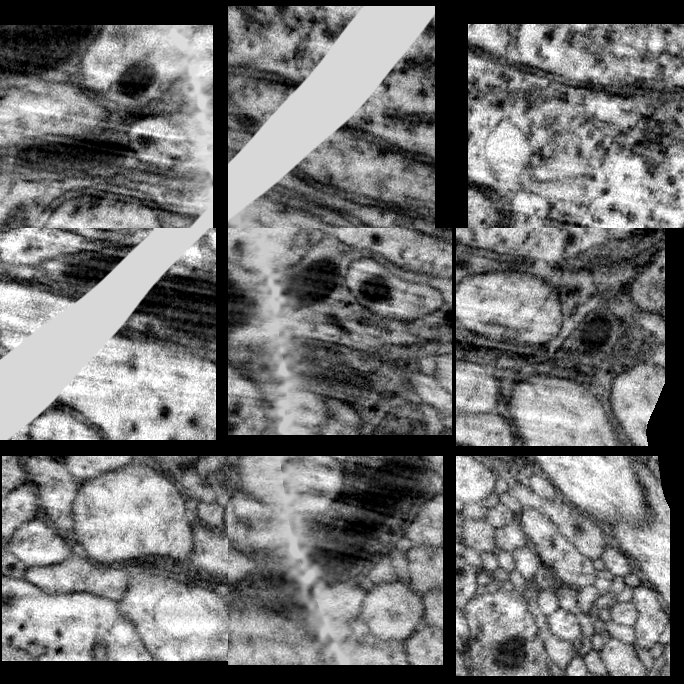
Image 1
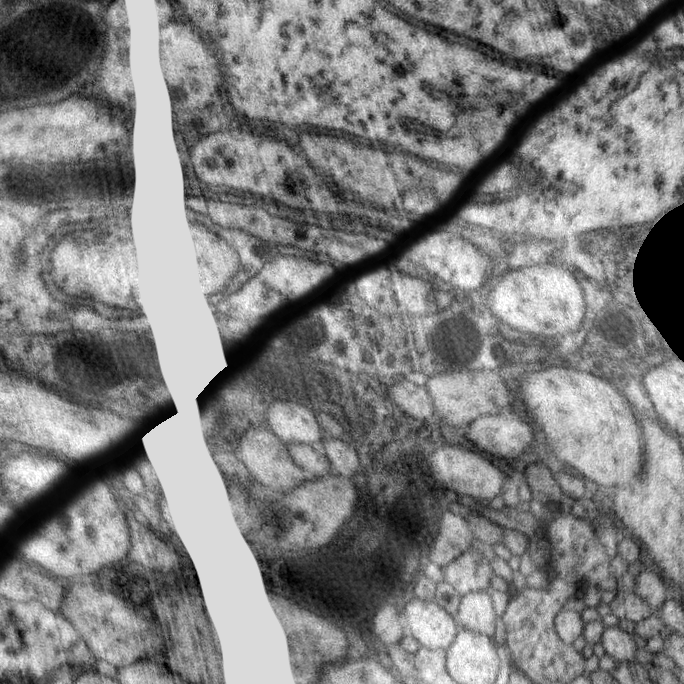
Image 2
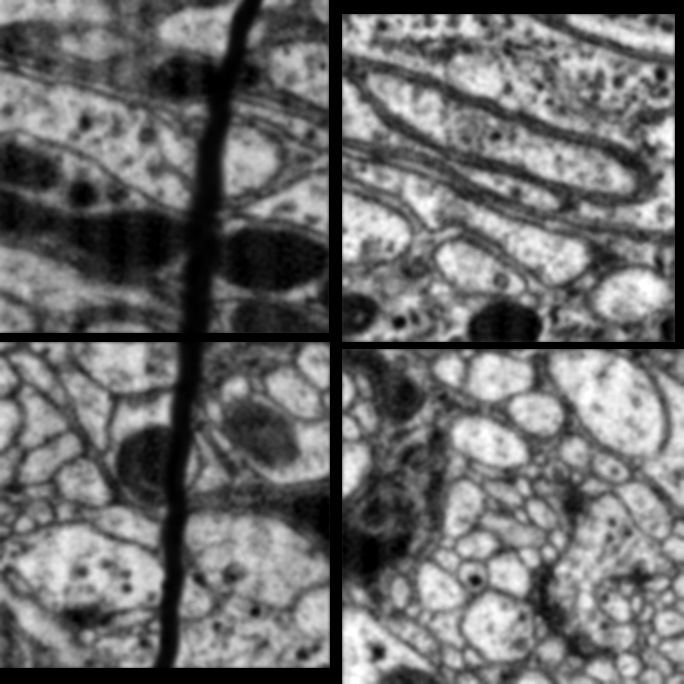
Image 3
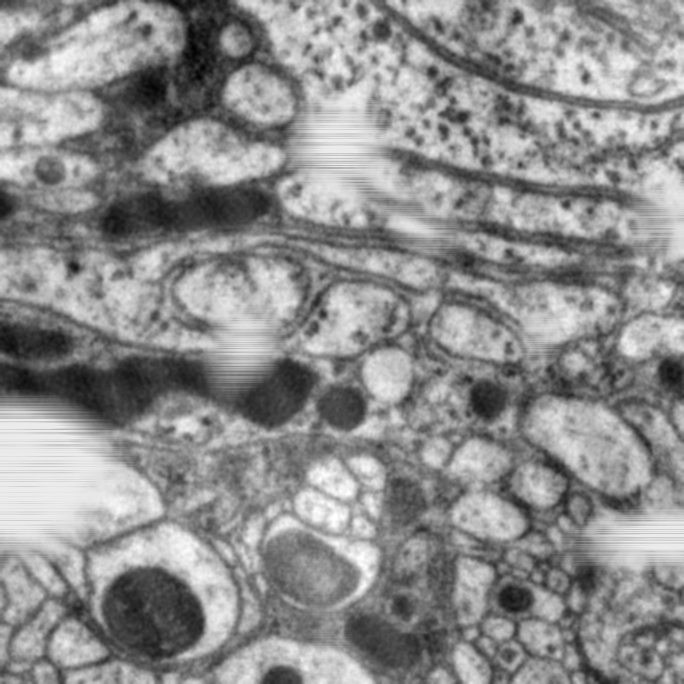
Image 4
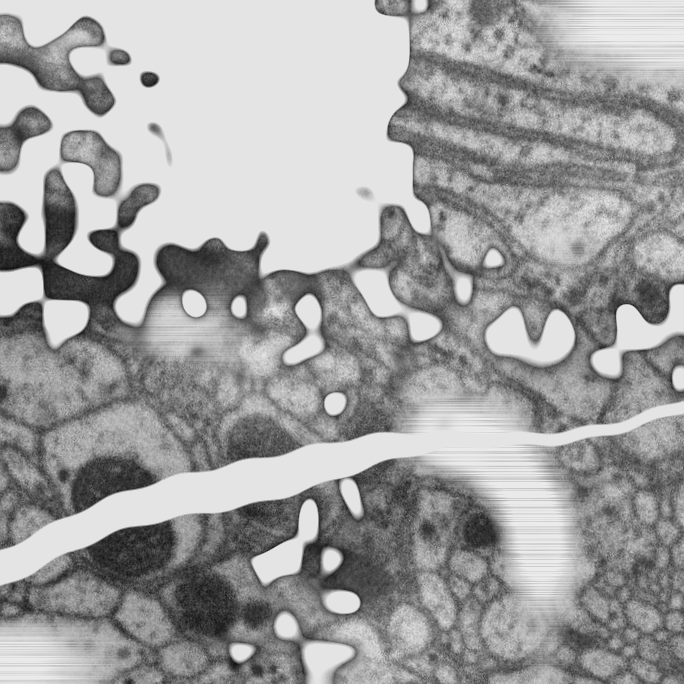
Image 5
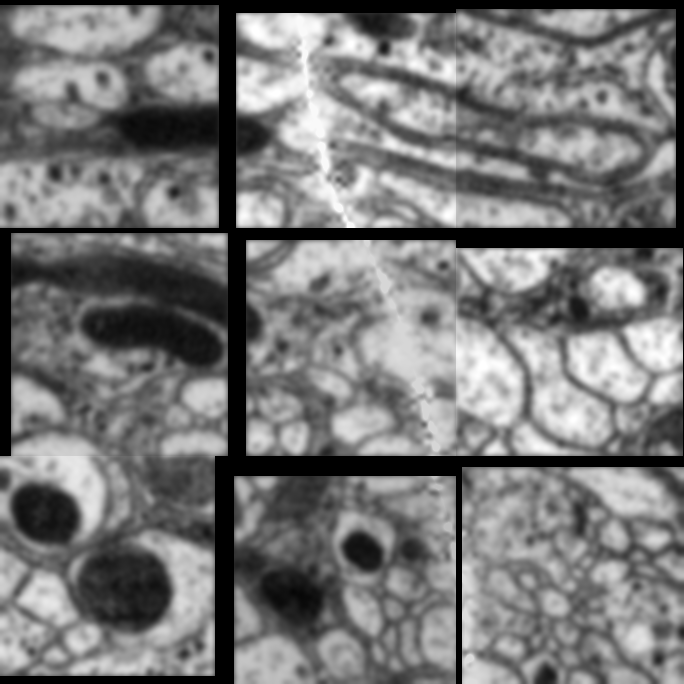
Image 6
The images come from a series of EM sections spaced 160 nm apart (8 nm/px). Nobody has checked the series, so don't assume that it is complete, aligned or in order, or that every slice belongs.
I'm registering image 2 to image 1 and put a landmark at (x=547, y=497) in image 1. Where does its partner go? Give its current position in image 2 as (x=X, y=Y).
(x=579, y=496)

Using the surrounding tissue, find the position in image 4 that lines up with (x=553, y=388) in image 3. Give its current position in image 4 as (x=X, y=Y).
(x=561, y=454)

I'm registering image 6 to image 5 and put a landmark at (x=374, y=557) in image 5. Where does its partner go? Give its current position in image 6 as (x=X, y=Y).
(x=316, y=575)

